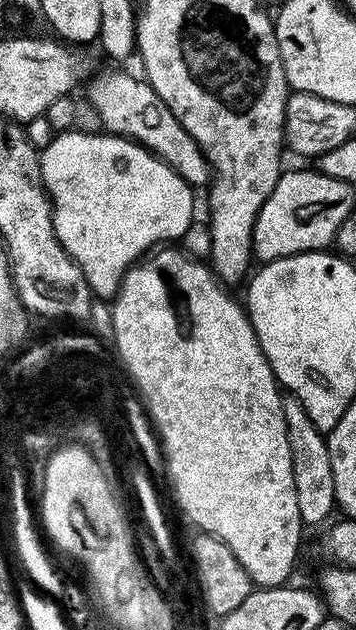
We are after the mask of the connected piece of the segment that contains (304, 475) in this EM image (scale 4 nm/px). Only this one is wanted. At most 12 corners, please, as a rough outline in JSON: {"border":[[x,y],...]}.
{"border":[[284,397],[294,496],[305,526],[332,509],[334,467],[325,434]]}

